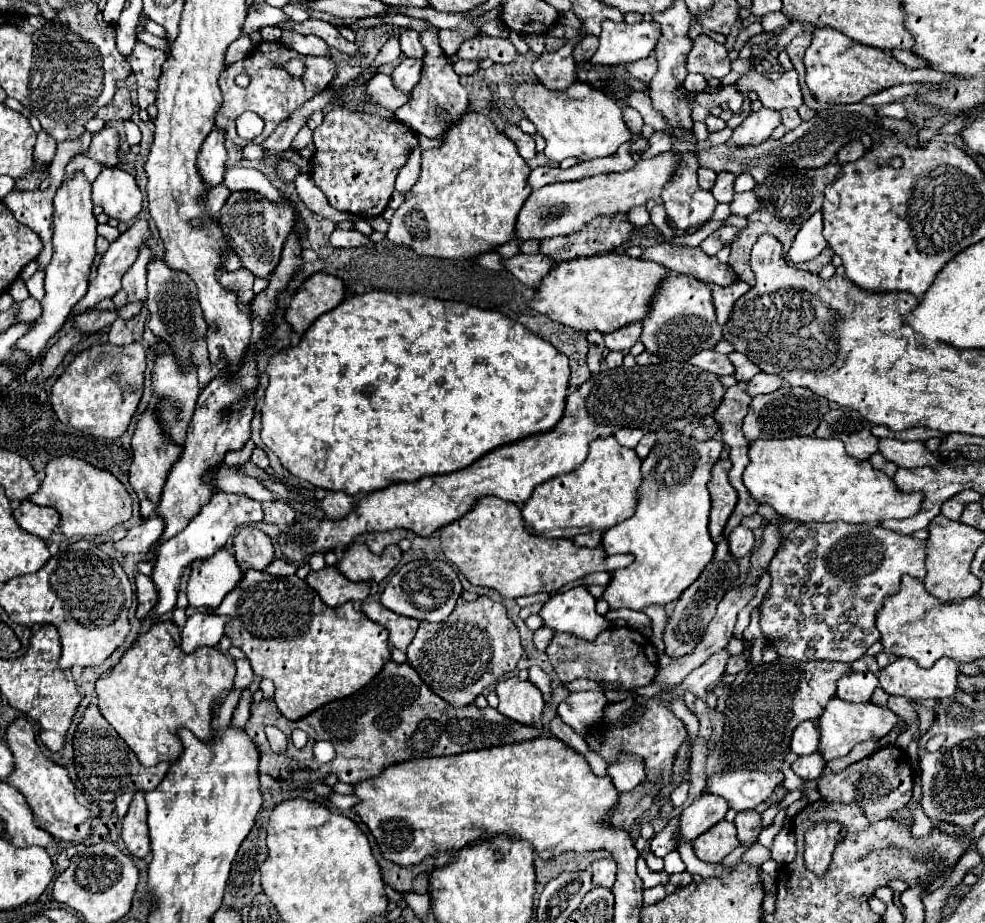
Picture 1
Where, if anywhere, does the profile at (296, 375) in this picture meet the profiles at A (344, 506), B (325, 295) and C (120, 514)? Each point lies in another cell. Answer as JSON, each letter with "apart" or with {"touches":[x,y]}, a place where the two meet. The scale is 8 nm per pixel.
{"A":{"touches":[341,491]},"B":{"touches":[324,313]},"C":"apart"}

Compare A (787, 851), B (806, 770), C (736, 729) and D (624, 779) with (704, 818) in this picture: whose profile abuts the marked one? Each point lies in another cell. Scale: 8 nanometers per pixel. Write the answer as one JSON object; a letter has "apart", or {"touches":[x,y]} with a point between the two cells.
{"A":"apart","B":"apart","C":"apart","D":"apart"}

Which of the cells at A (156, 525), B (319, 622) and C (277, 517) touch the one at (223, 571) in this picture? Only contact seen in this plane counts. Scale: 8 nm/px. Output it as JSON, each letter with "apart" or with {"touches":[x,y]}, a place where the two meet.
{"A":"apart","B":{"touches":[230,589]},"C":"apart"}

